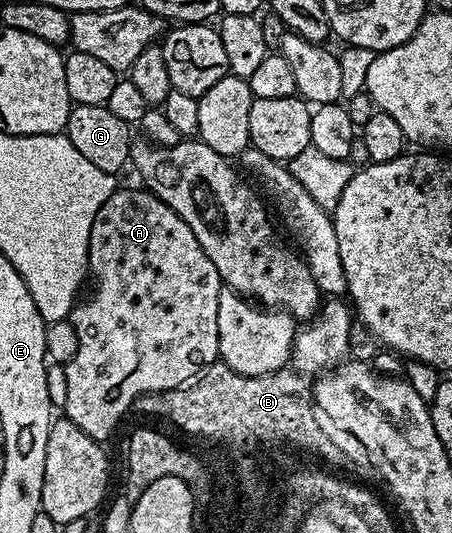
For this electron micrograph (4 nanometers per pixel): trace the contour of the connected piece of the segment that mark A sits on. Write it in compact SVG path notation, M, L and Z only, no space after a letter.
M116 189L111 194L109 201L97 209L97 217L93 217L93 229L89 233L89 249L87 250L87 265L90 278L95 278L95 288L87 300L76 302L71 310L69 320L73 329L77 331L77 353L65 365L67 371L67 411L66 418L77 425L89 437L100 441L106 441L115 431L115 426L123 419L123 414L130 412L135 399L143 394L157 394L159 391L175 390L187 383L190 378L200 374L204 368L210 366L219 359L219 338L217 337L217 301L220 291L224 290L225 284L217 273L217 265L209 261L209 253L201 247L193 229L187 222L173 211L163 200L159 200L147 189L141 191L123 191Z

